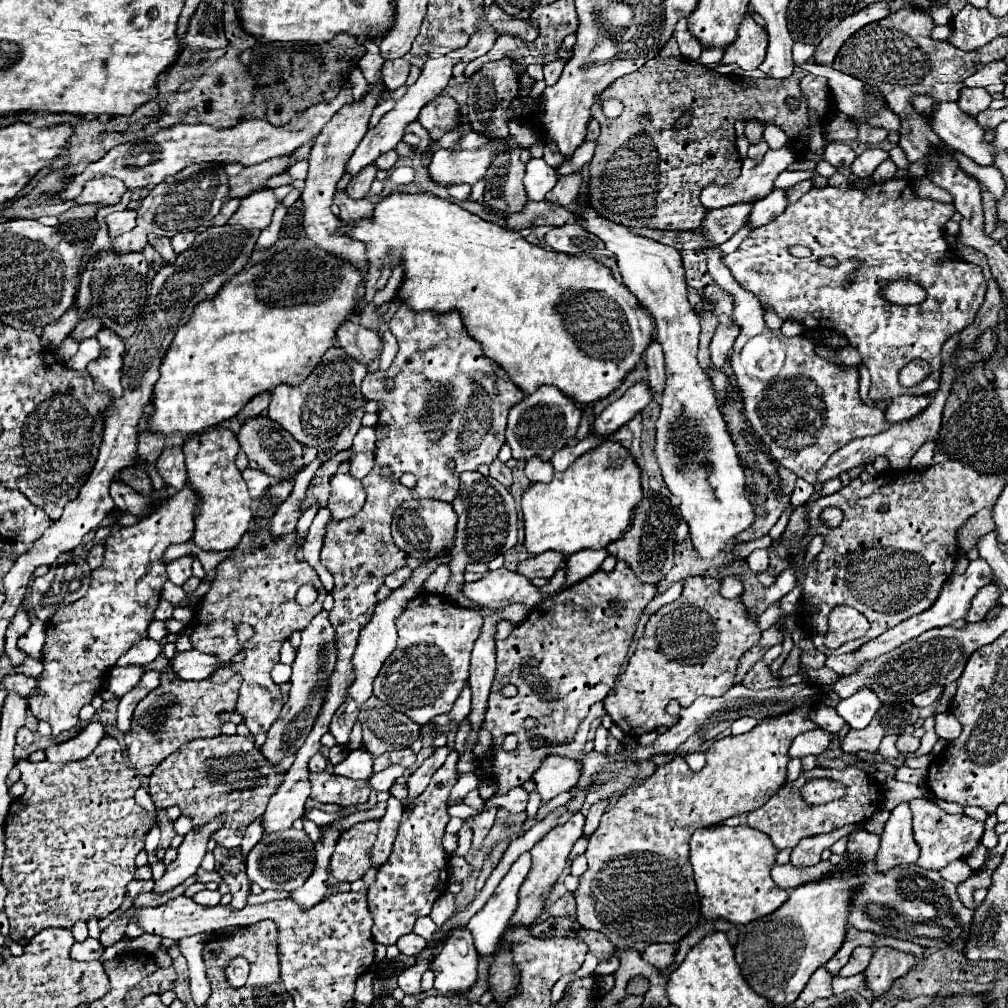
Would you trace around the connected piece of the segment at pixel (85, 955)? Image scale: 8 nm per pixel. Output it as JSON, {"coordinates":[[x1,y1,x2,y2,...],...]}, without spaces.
{"coordinates":[[89,937,87,941,83,941,83,943,75,943,75,945,71,947,71,955,73,955,73,959,77,959,77,961,101,959,103,951,105,951,105,947,103,947,97,939,91,939,91,937]]}

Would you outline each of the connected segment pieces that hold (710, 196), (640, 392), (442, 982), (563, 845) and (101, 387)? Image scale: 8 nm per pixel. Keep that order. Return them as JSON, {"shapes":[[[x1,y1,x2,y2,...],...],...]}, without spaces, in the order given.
{"shapes":[[[787,143,785,147,781,147,777,151,767,151,767,155,765,155,765,159,763,159,761,165,753,163,751,159,745,159,743,161,743,171,741,171,741,175,733,183,727,183,727,185,707,185,701,191,701,205,707,211,715,211,715,209,721,209,721,207,729,207,729,205,737,205,737,203,747,203,747,201,763,199,763,197,769,195,769,191,773,191,773,181,777,179,777,175,781,171,785,171,799,157,801,155,797,155,793,151,793,147]],[[647,383,633,385,625,397,611,403,591,425,593,435,597,437,611,437,619,427,627,425,637,413,641,413,647,403,653,399]],[[465,927,455,929,431,963,431,971,435,973,435,989,439,993,465,995,477,981,477,961,479,955,473,947,471,933]],[[577,811,577,813,573,813,573,817,571,817,565,825,551,829,551,831,531,849,533,865,531,865,531,869,529,869,527,879,523,881,523,885,521,885,521,889,519,889,519,905,517,905,517,911,513,913,513,917,511,917,511,921,509,921,509,927,531,927,531,925,541,917,541,913,545,911,545,901,549,899,555,881,559,879,559,875,561,875,563,869,565,869,565,863,567,863,567,857,569,857,569,853,571,853,571,849,573,849,573,843,583,835,583,825,585,825,585,817]],[[101,329,97,341,101,343,101,355,87,365,87,371,91,373,97,391,109,393,113,399,119,399,123,393,119,379,121,379,125,343,111,329]]]}

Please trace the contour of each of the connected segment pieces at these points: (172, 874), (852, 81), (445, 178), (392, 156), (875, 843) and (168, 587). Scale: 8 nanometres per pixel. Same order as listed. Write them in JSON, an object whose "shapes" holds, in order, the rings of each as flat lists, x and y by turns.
{"shapes":[[[213,819,201,829,185,835,185,841,179,847,177,859,171,865,167,865,165,875,159,881,155,881,153,893,167,893,177,885,181,885,185,879,189,879,191,875,195,875,195,871,199,869,207,853,207,843,211,835,215,833,215,829,221,829,221,825,223,825,223,819]],[[815,61,799,63,799,67,813,73,813,75,827,77,829,89,833,91,833,97,837,101,837,109,841,113,845,113,853,119,859,119,861,113,865,113,865,101,869,97,863,93,863,81,859,81,857,77,851,77,847,73,841,73,841,71,833,69,831,65,819,65]],[[471,131,453,149,437,149,429,163,429,179,439,185,477,183,489,169,497,143]],[[391,150,377,158,375,165,378,170,389,171,393,168,398,159,398,154,395,150]],[[859,829,859,831,849,835,847,853,861,853,865,863,875,861,877,849,879,849,879,837,877,835,873,835,873,833,865,831,865,829]],[[167,581,165,583,165,587,163,587,163,593,161,593,161,597,165,599,165,601,169,601,171,605,181,605,183,603,183,599,185,599,185,591,181,589,181,587,177,587,177,585,173,585,171,581]]]}

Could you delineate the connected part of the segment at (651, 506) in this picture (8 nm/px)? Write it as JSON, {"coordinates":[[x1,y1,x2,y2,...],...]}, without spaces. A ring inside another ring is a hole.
{"coordinates":[[645,493,645,499,635,509,635,517,633,517,629,531,619,541,611,543,607,547,607,553,613,555,615,559,625,561,641,583,659,585,669,573,669,569,673,567,673,547,675,547,677,523,679,523,679,517,667,497]]}

